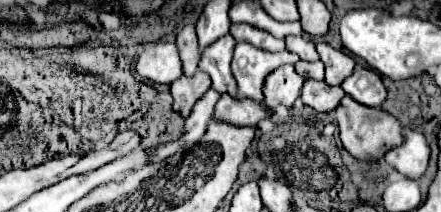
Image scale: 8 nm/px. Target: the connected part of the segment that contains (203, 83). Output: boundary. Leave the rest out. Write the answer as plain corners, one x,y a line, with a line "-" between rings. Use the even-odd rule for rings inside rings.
198,71
194,77
182,75
178,81
170,85
174,97
174,111
178,111
182,117
188,117
192,105
206,93
208,87
210,87
210,77
204,71

